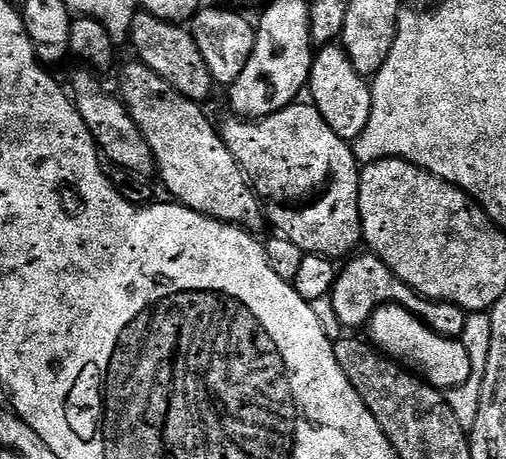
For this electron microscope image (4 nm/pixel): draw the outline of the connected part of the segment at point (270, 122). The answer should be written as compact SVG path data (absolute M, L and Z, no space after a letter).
M293 103L274 115L259 119L241 119L235 115L228 115L224 125L219 126L220 136L223 137L226 147L232 149L232 154L249 182L265 202L273 201L276 205L284 205L285 211L292 213L307 197L312 197L312 206L304 217L309 231L312 232L311 252L323 253L326 257L336 259L339 258L339 253L351 254L356 241L358 245L362 166L356 159L353 146L332 130L330 123L322 119L316 106L311 103L300 104Z

